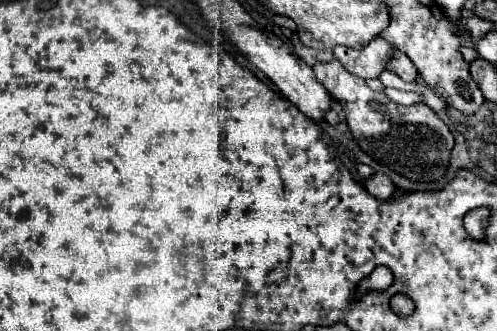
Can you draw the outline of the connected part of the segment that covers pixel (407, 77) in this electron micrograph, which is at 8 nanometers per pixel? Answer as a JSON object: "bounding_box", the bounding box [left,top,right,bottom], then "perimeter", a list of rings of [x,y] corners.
{"bounding_box":[386,51,418,81],"perimeter":[[[400,51],[392,53],[386,69],[392,71],[392,73],[396,73],[396,75],[398,75],[400,79],[404,79],[404,81],[416,81],[416,77],[418,77],[418,71],[416,71],[414,63],[410,61],[410,57],[406,57],[406,55],[400,53]]]}

